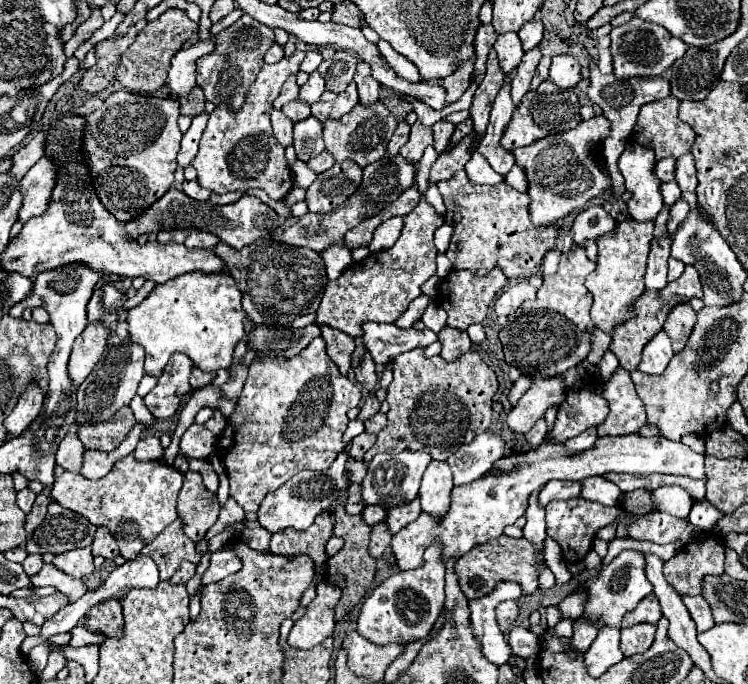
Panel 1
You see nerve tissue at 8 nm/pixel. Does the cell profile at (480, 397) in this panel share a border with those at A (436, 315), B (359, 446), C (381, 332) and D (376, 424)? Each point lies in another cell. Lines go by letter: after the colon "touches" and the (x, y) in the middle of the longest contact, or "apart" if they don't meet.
A: apart
B: touches (370, 447)
C: touches (406, 351)
D: touches (386, 424)

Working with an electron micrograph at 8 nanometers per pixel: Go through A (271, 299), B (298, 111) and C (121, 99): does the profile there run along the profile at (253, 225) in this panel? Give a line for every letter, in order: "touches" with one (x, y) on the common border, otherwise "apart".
A: touches (244, 245)
B: apart
C: touches (149, 207)

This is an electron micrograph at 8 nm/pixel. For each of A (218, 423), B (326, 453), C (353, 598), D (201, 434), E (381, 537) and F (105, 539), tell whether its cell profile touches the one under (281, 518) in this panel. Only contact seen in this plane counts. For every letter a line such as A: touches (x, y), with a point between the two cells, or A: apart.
A: apart
B: touches (298, 473)
C: touches (336, 500)
D: apart
E: apart
F: apart

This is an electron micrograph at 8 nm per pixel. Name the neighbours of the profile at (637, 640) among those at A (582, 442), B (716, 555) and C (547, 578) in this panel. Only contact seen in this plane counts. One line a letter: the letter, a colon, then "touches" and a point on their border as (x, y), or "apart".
A: apart
B: apart
C: apart

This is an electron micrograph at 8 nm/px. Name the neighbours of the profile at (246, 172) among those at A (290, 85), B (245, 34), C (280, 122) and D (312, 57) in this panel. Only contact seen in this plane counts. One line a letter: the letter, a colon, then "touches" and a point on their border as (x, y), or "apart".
A: touches (281, 88)
B: touches (244, 95)
C: touches (273, 132)
D: touches (301, 61)

